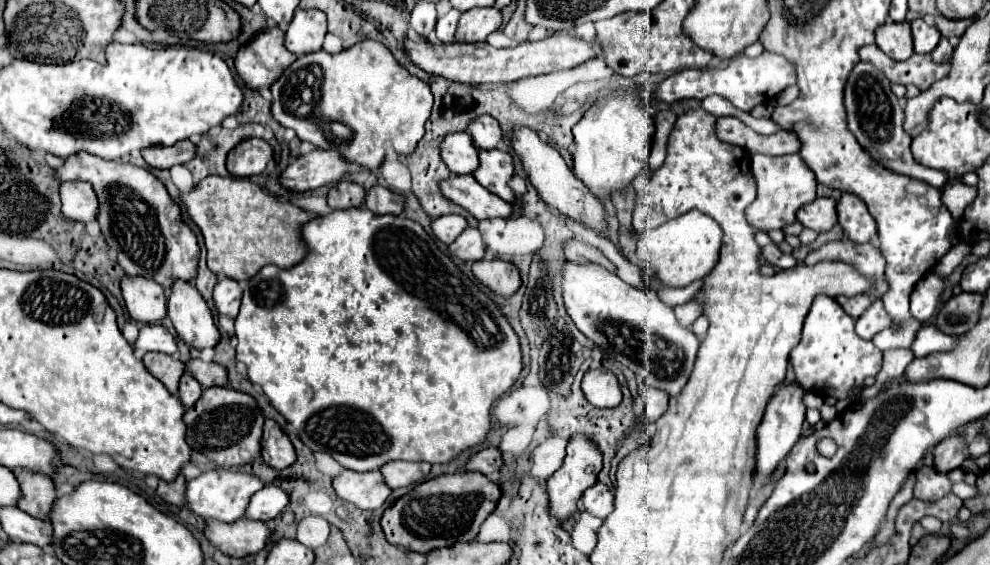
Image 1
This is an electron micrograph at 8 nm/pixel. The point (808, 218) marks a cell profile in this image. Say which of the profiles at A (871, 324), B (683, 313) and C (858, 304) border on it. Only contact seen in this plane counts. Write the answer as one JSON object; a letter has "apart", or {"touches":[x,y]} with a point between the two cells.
{"A":"apart","B":"apart","C":"apart"}

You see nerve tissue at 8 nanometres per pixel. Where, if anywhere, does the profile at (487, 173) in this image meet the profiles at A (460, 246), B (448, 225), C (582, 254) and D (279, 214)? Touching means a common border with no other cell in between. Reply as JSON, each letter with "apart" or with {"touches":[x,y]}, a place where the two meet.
{"A":"apart","B":"apart","C":"apart","D":"apart"}

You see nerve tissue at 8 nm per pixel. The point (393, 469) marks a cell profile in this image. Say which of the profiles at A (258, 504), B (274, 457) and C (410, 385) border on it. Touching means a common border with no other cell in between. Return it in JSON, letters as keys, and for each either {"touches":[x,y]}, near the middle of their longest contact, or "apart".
{"A":"apart","B":"apart","C":{"touches":[406,460]}}

